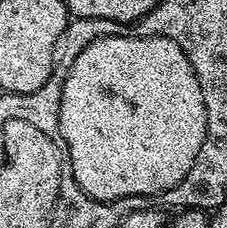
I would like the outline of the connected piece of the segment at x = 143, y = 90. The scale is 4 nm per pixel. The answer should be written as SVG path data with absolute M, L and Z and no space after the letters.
M161 35L154 37L102 37L93 43L88 43L82 53L78 53L74 65L70 65L66 81L62 85L62 101L60 102L60 133L59 138L66 148L66 159L70 164L70 170L74 181L92 199L103 203L113 203L126 197L138 197L139 195L151 195L158 197L164 191L174 189L190 173L194 161L204 144L204 138L208 136L208 122L206 121L206 105L202 97L202 89L198 85L198 77L182 49L174 42Z

